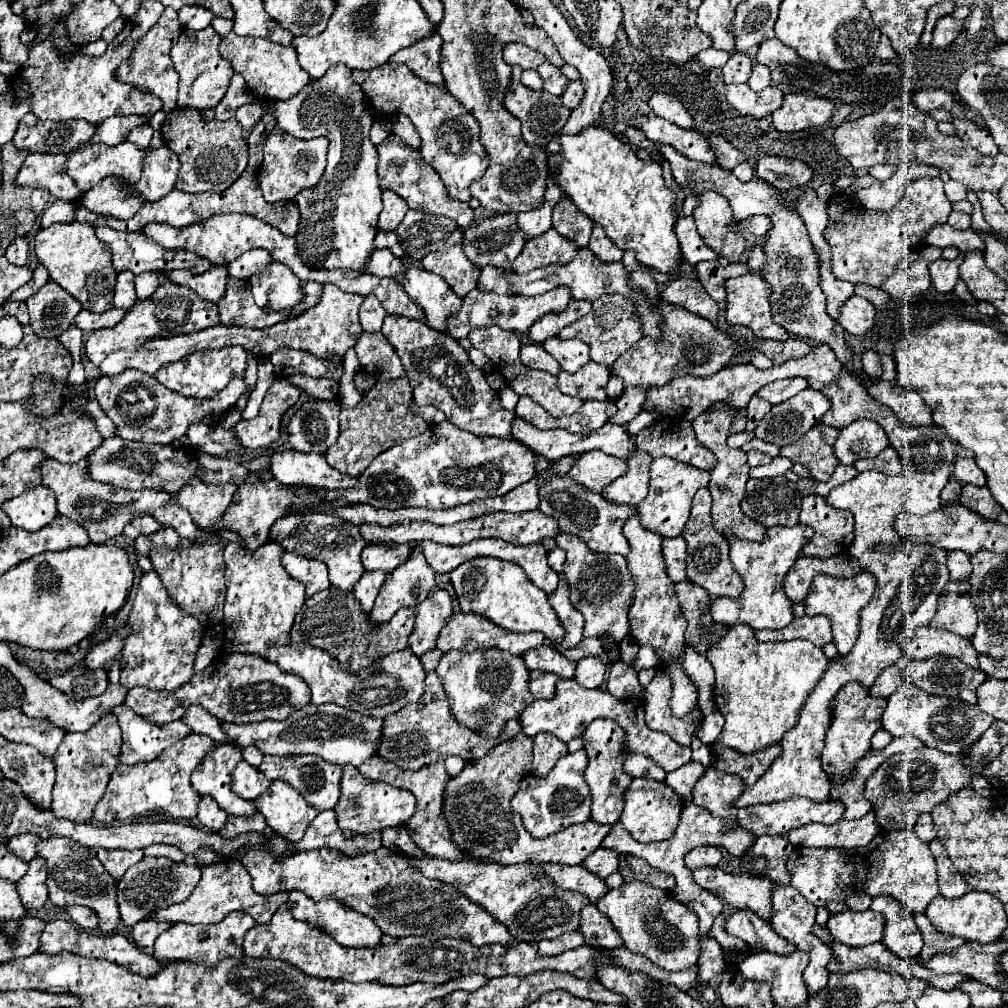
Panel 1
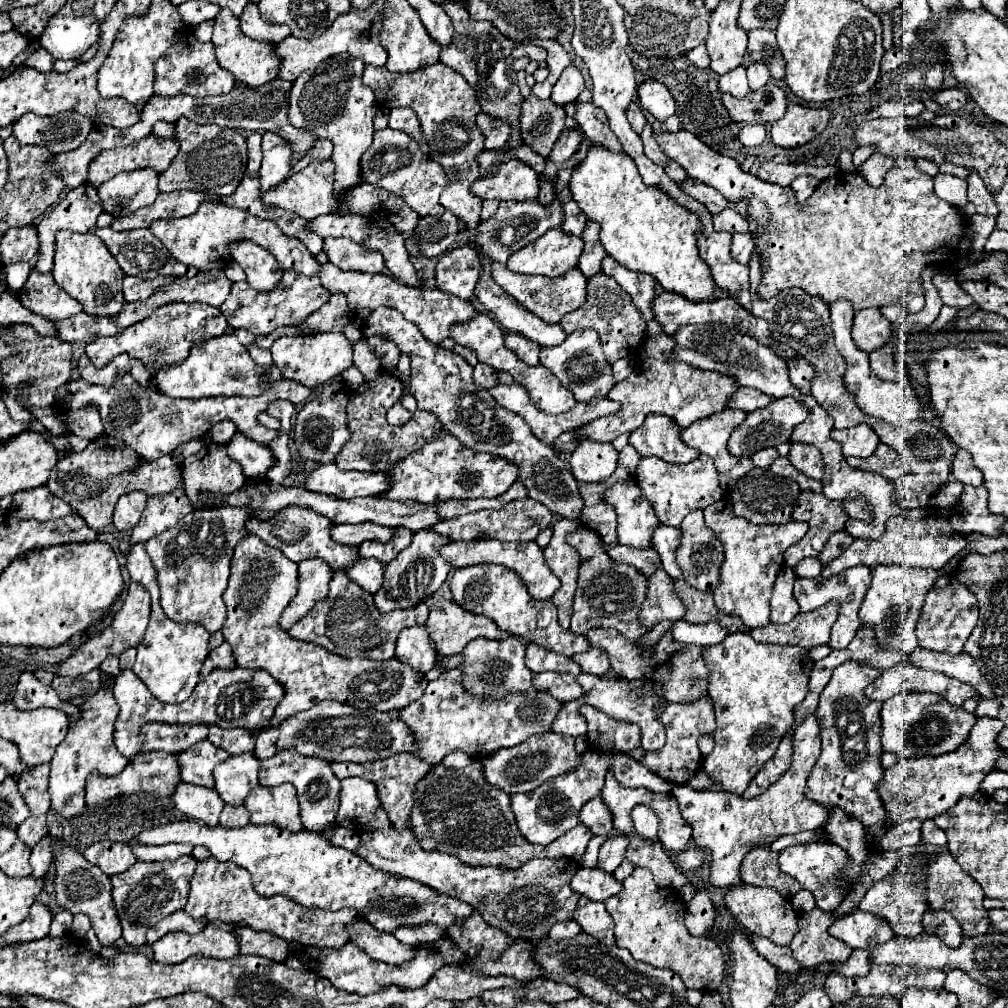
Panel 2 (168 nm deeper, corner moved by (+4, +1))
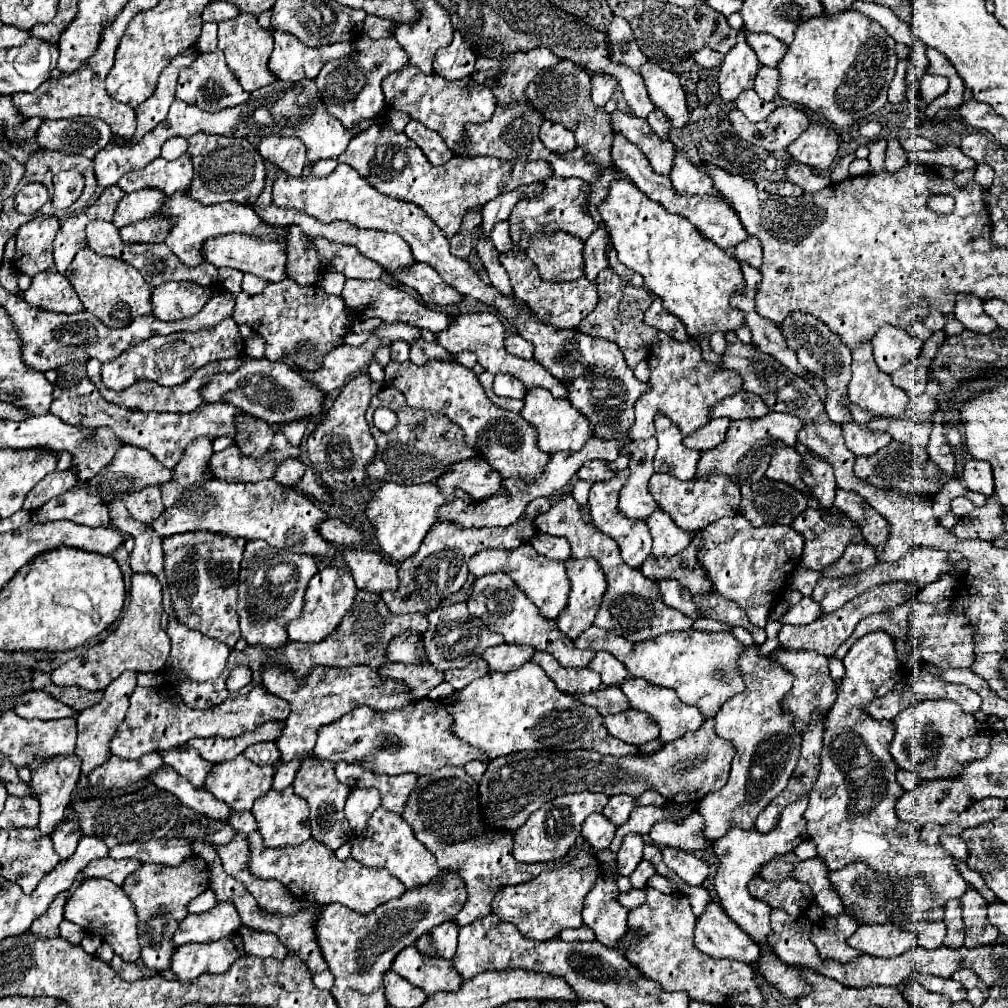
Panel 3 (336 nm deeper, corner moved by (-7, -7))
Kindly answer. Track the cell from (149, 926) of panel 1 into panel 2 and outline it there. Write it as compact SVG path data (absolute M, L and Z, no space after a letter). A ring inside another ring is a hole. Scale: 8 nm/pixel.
M176 910L174 914L166 916L164 920L160 920L148 934L146 934L146 940L148 940L148 946L152 946L156 940L160 940L162 936L170 934L170 932L188 932L188 934L198 934L200 930L204 930L204 926L208 924L208 920L200 918L192 918L188 916L184 910Z

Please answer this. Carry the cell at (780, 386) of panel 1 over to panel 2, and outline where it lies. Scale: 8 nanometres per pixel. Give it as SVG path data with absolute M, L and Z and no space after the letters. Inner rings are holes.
M738 388L730 400L728 400L728 408L740 408L744 412L752 412L758 408L764 408L772 402L772 396L764 396L764 392L756 390L756 388Z

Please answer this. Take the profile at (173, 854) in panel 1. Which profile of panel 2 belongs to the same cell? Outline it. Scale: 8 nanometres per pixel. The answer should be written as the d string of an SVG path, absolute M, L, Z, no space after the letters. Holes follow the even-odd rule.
M128 842L132 852L138 860L146 862L164 862L164 860L176 860L180 856L186 856L192 852L192 844L162 844L162 846L150 846L150 844L132 844Z

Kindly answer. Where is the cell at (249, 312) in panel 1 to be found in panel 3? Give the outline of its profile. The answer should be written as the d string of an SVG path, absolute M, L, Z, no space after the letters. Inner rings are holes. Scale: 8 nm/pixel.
M291 278L283 280L283 284L267 284L267 288L255 296L239 292L233 320L237 324L251 326L255 334L265 338L265 356L269 360L279 360L283 352L291 352L303 368L311 368L327 348L341 344L341 336L347 332L347 312L341 296L327 294L317 284L299 286Z

